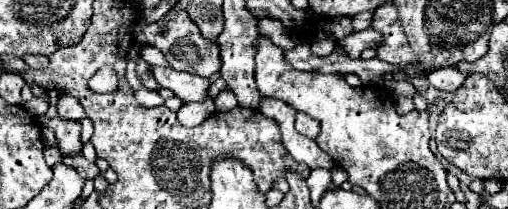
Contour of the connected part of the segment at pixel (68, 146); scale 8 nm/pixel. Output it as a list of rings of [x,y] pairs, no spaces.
[[[39,119],[41,125],[47,125],[47,127],[53,127],[55,129],[55,135],[57,135],[57,141],[59,141],[59,149],[61,153],[77,153],[81,151],[83,143],[79,139],[81,135],[81,125],[79,121],[69,121],[69,119]]]

